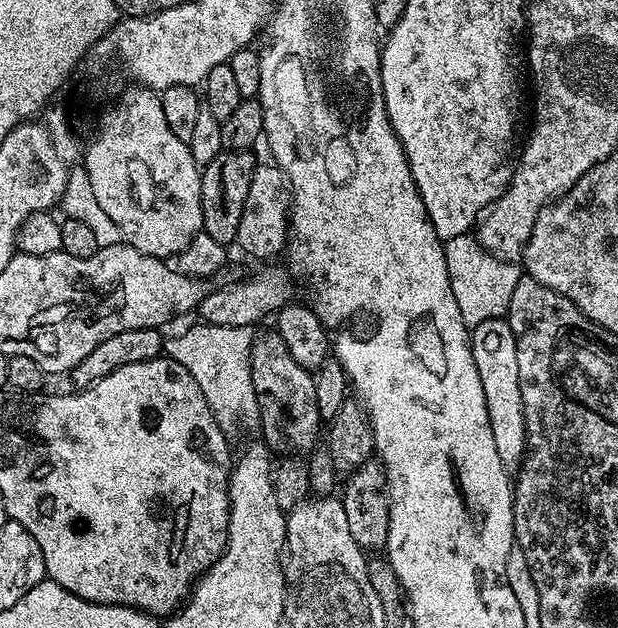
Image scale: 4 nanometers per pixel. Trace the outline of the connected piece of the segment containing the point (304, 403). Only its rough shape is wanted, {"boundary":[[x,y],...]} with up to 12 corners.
{"boundary":[[274,329],[251,343],[262,444],[307,455],[321,437],[312,370]]}

